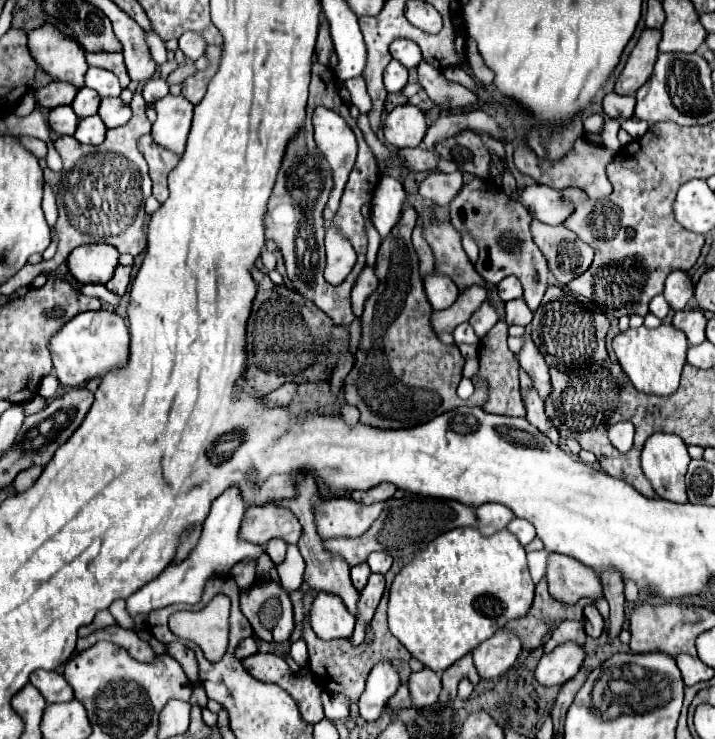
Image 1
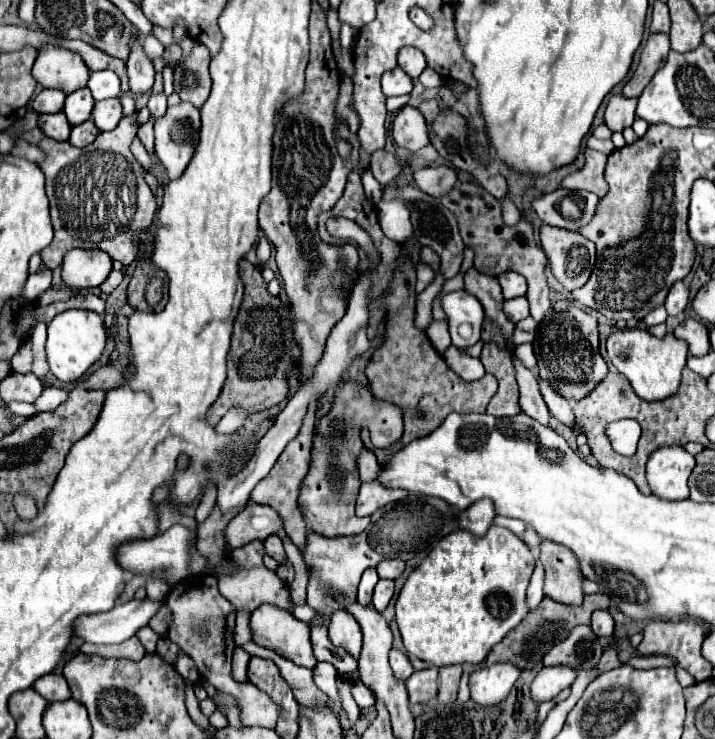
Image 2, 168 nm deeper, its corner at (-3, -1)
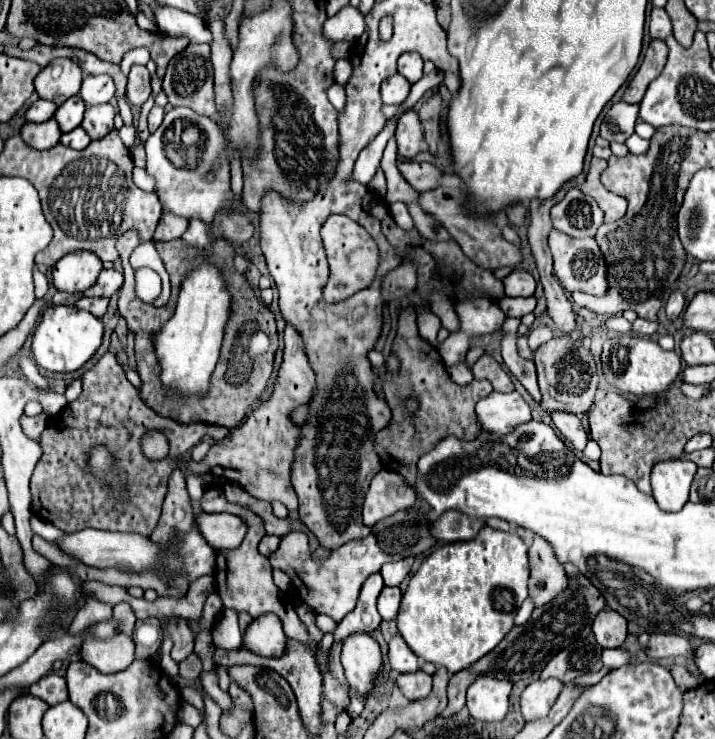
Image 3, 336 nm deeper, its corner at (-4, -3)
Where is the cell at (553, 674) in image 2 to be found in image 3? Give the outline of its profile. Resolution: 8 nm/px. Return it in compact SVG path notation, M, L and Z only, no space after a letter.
M557 679L533 681L531 685L527 685L527 689L521 693L521 715L525 723L545 717L549 707L559 697L561 689L563 689L563 683Z

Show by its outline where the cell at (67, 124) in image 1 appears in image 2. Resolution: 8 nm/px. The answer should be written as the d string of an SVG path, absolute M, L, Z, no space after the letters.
M50 113L50 115L40 115L38 127L46 137L52 137L56 141L68 141L68 135L72 131L72 125L68 123L66 115L60 113Z

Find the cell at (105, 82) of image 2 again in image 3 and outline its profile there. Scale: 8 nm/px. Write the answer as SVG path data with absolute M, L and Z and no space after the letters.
M87 75L81 85L81 99L87 107L109 103L115 97L115 85L109 75Z

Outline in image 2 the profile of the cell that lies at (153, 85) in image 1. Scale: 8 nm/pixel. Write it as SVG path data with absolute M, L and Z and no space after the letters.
M164 91L162 93L152 93L150 95L150 101L148 101L148 109L152 113L152 117L162 117L166 113L166 95Z

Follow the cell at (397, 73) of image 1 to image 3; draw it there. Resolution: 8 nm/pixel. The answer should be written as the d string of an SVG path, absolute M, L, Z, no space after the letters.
M395 73L389 79L385 79L383 85L381 85L383 103L385 105L401 105L407 99L407 95L409 95L409 87L411 87L409 81L403 75L399 75L399 73Z

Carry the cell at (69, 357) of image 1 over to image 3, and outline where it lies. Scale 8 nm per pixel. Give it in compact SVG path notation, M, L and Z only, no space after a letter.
M49 305L41 313L41 319L35 327L31 339L31 353L41 369L53 373L71 373L91 359L91 355L101 345L101 337L103 337L103 323L99 317L91 315L89 311L81 311L73 305Z

